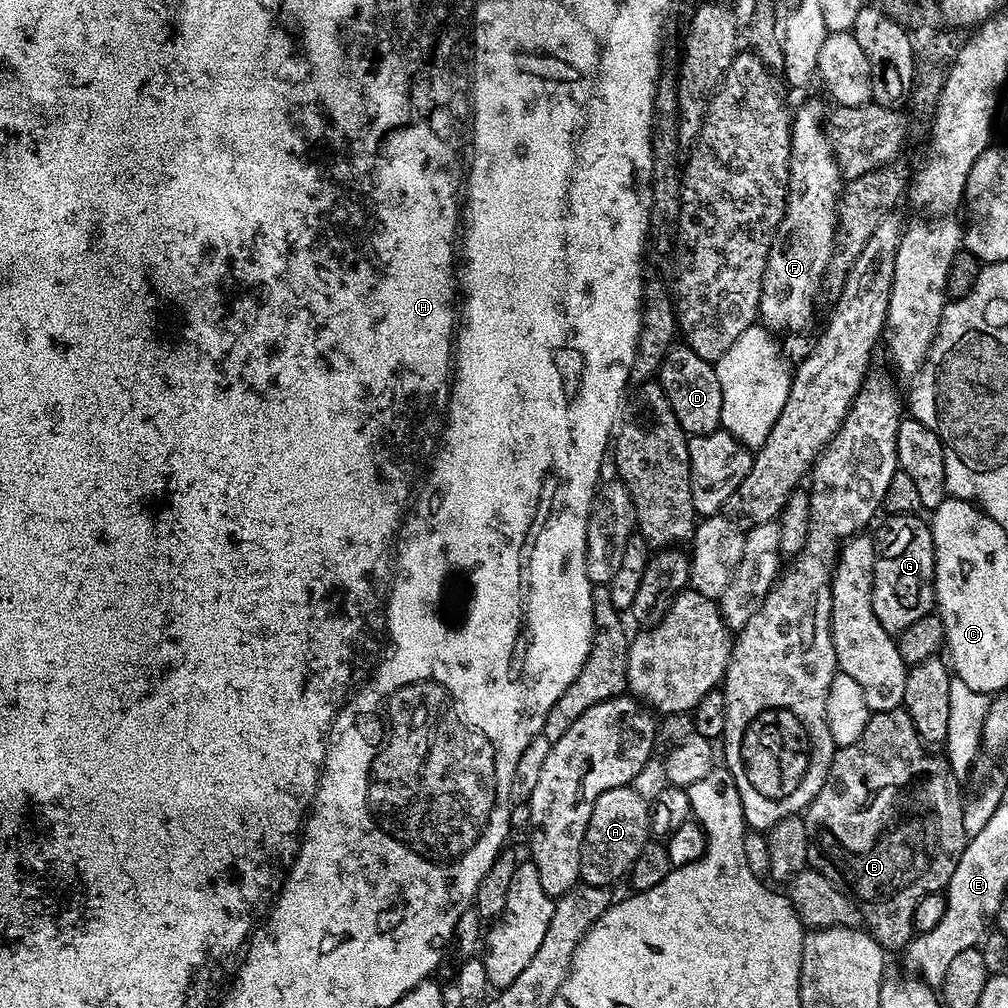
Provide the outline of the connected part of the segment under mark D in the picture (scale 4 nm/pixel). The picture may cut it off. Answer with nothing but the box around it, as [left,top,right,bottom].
[658,346,722,437]

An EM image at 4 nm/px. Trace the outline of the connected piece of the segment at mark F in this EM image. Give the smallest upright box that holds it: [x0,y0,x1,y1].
[759,98,846,334]

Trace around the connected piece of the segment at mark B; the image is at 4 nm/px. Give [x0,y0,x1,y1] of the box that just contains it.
[806,710,970,954]

